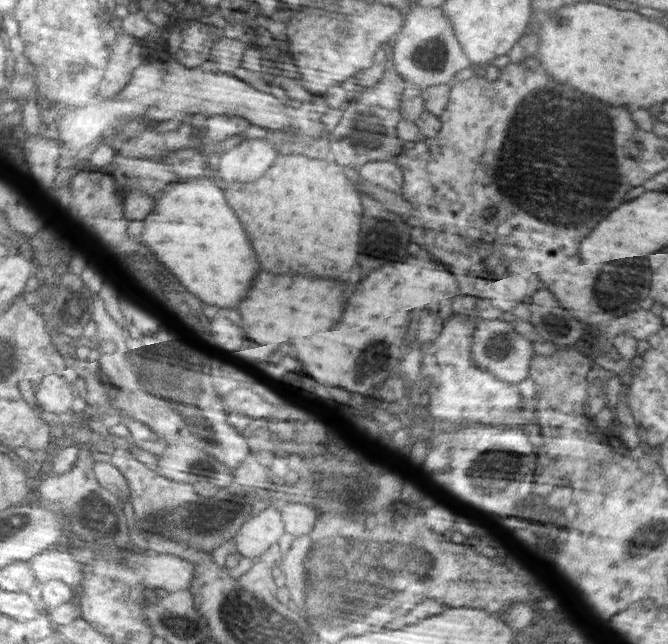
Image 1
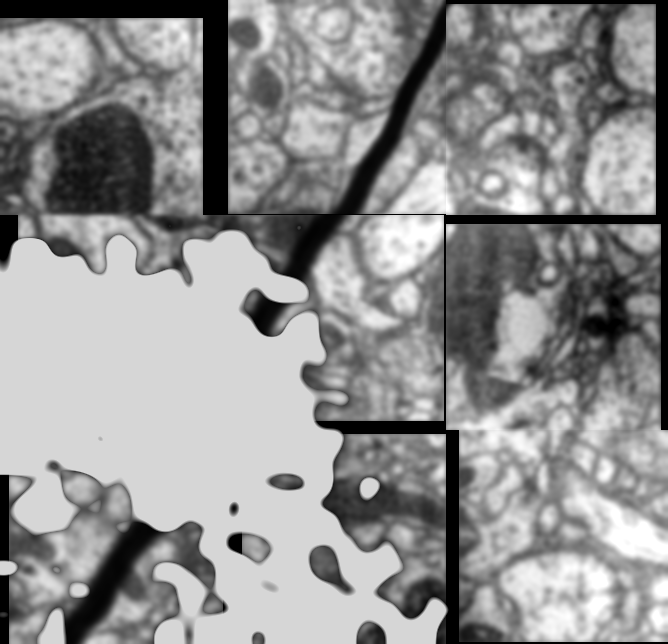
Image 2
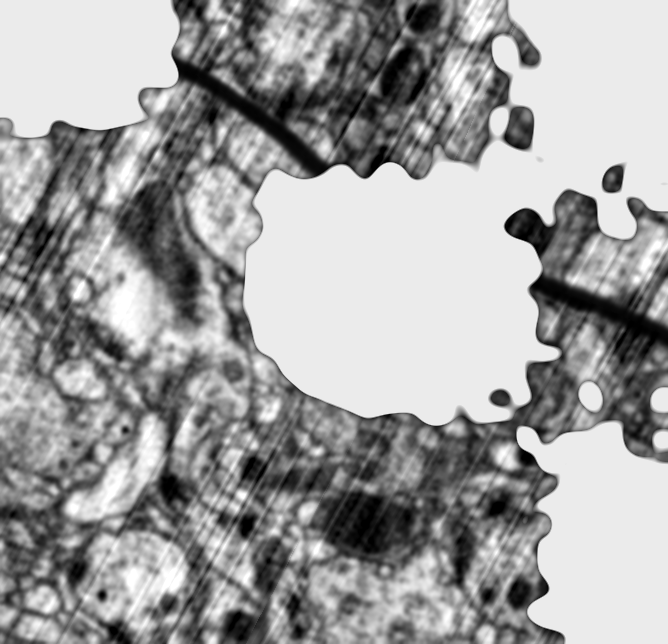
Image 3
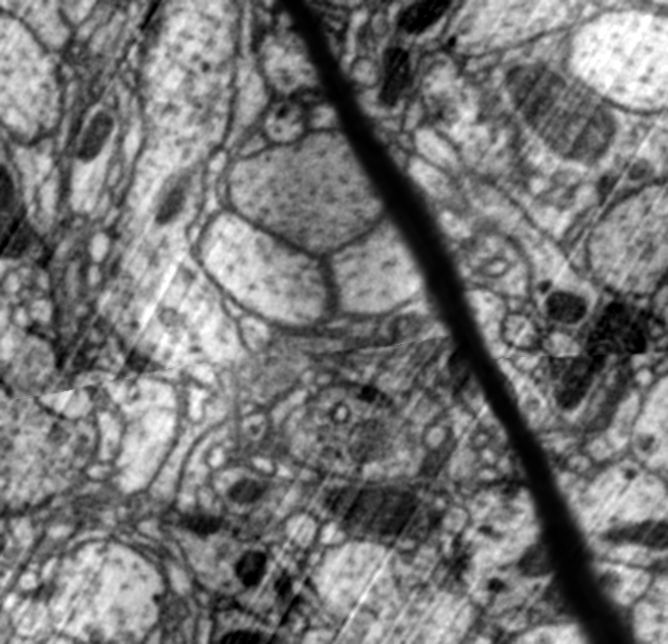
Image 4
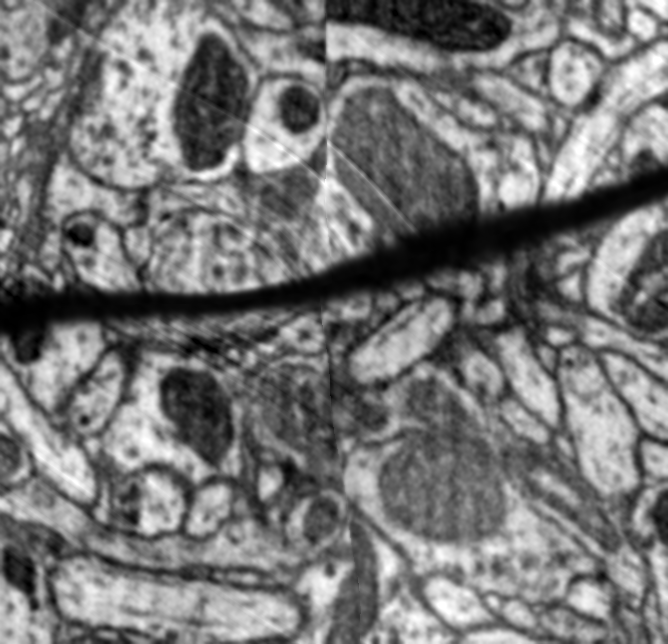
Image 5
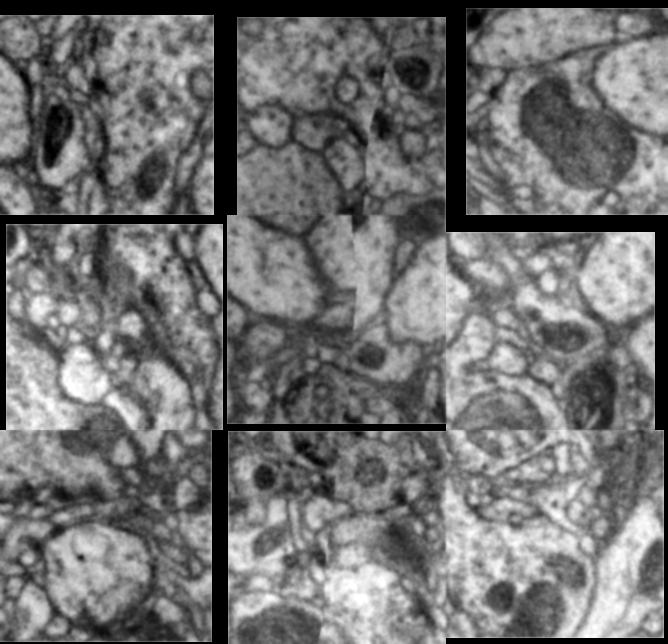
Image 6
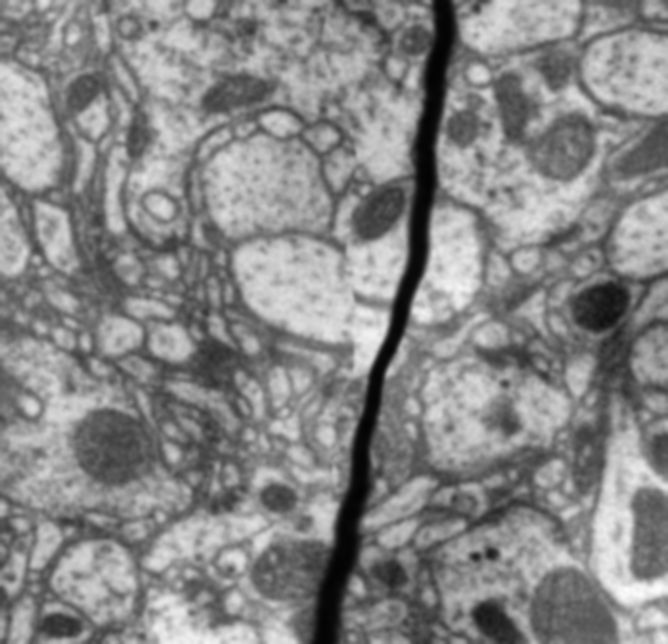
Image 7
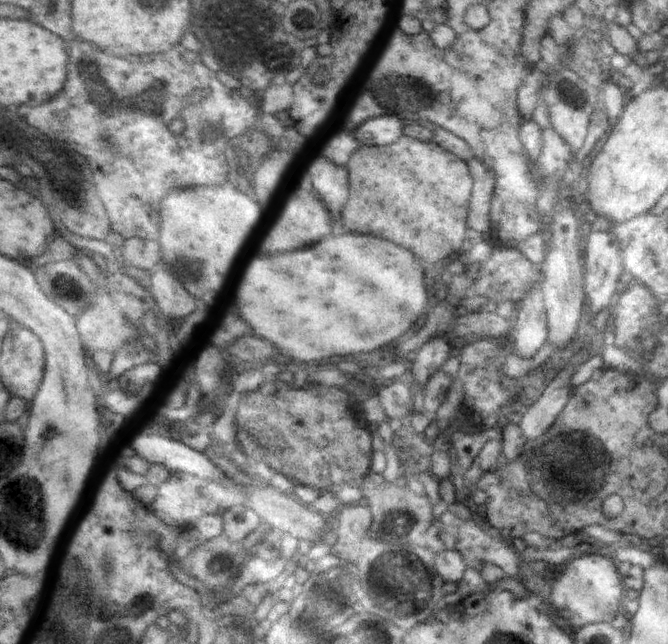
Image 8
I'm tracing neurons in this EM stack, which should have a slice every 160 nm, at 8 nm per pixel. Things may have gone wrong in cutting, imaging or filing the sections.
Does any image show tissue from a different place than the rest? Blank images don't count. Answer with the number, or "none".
5

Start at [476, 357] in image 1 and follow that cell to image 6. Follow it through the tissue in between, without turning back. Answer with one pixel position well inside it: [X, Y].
[507, 360]

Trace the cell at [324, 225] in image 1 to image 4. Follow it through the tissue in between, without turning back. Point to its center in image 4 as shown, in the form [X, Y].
[318, 191]

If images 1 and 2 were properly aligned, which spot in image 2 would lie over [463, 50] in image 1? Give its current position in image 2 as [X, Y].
[191, 64]

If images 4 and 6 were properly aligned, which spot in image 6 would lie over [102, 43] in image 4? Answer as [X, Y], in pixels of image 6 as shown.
[56, 48]

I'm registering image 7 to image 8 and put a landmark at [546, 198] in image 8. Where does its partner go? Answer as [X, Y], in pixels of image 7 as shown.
[117, 187]

